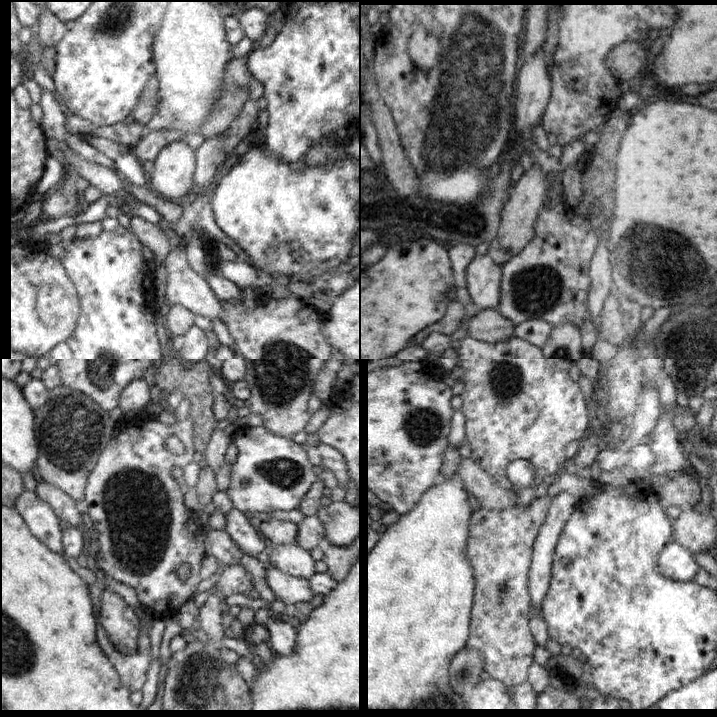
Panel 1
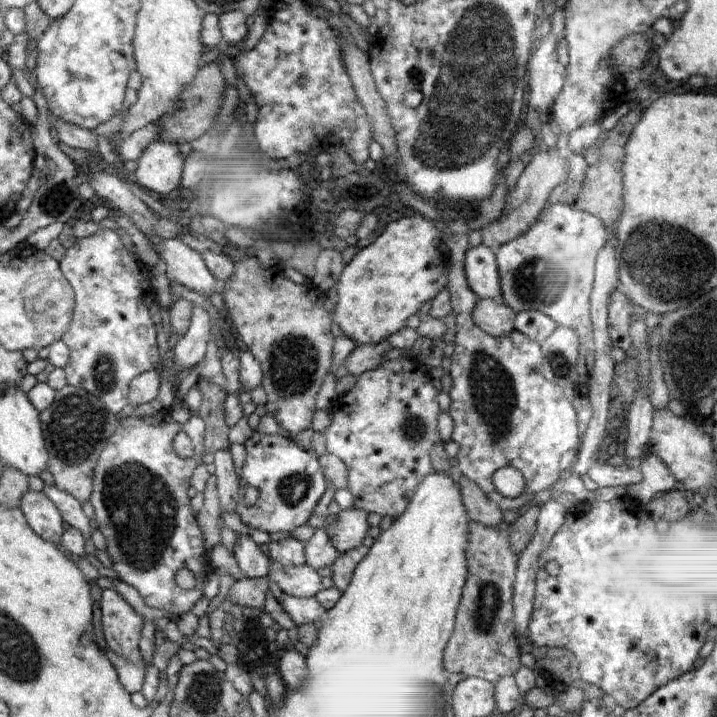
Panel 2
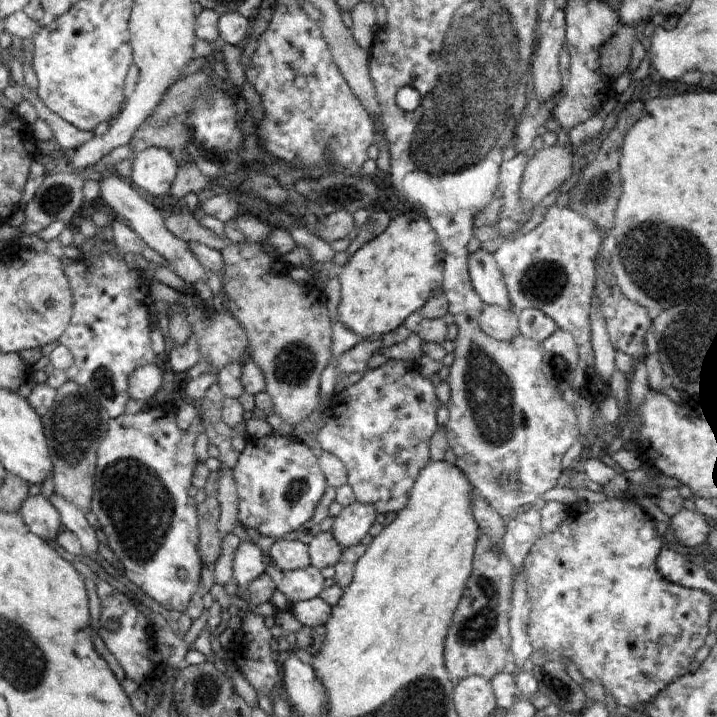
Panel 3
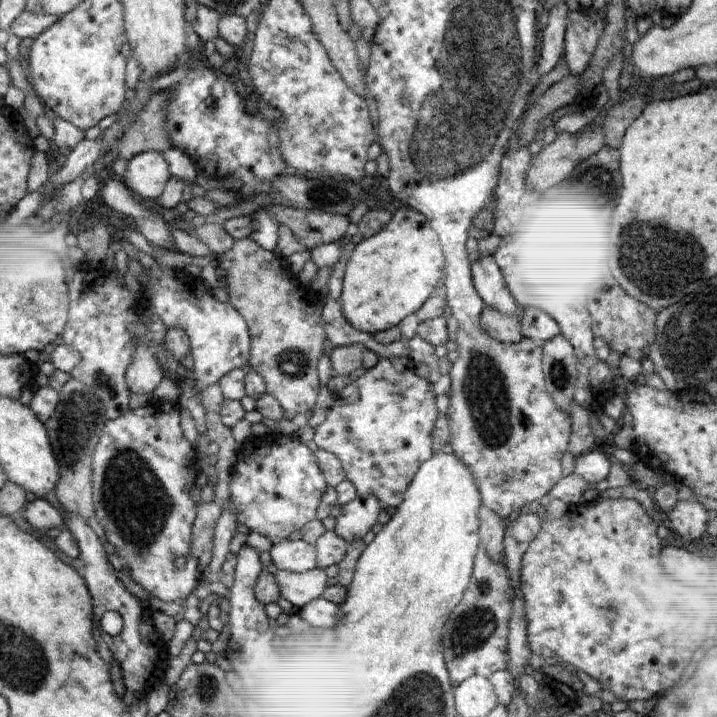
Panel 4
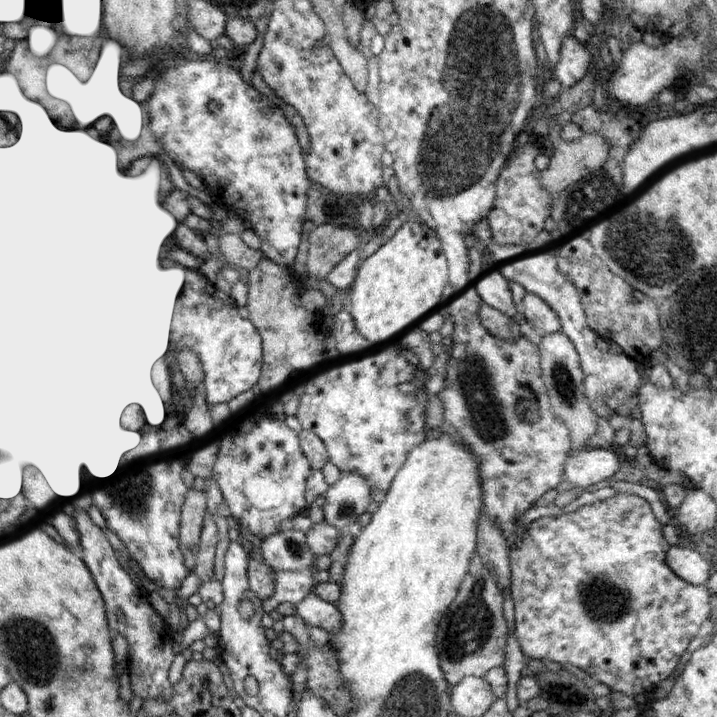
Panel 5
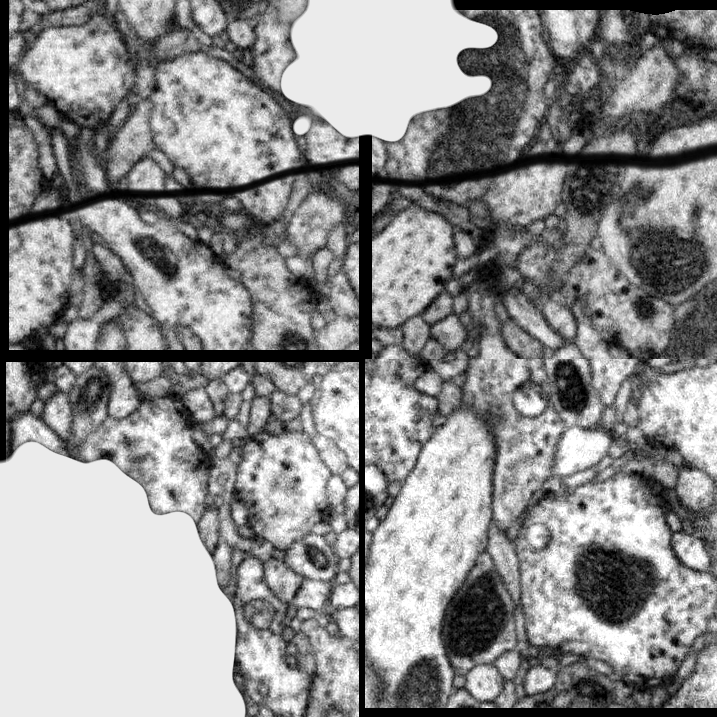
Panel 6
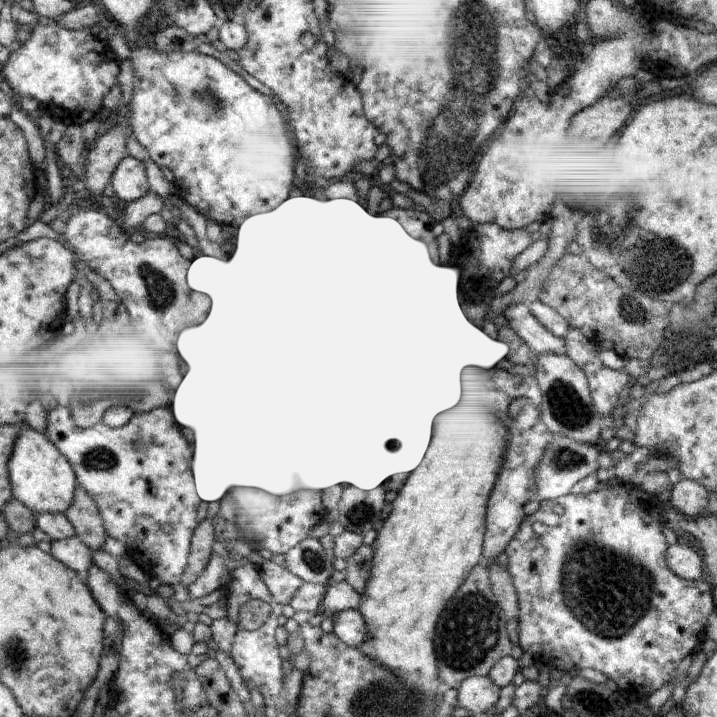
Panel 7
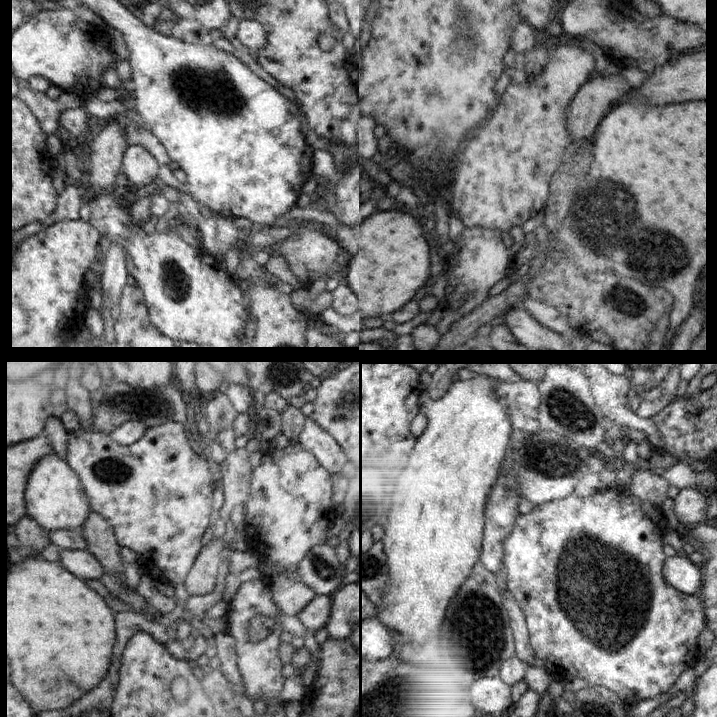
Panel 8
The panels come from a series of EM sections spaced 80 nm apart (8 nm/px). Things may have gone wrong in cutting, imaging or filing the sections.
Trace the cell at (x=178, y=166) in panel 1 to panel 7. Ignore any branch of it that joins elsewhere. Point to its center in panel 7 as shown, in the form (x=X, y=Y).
(x=131, y=182)

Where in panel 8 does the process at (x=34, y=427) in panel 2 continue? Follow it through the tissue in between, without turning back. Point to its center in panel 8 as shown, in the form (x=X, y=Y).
(x=56, y=499)

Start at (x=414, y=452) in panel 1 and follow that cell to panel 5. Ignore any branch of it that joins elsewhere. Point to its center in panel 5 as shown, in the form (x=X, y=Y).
(x=357, y=407)

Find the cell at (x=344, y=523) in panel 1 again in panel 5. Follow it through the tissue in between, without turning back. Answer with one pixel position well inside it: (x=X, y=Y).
(x=343, y=502)

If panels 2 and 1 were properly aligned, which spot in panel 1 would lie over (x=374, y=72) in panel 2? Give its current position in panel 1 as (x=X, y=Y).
(x=375, y=71)

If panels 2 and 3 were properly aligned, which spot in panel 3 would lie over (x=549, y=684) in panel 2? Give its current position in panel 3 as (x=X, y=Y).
(x=549, y=684)

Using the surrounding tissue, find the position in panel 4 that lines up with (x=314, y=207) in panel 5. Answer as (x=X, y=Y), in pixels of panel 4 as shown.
(x=297, y=193)

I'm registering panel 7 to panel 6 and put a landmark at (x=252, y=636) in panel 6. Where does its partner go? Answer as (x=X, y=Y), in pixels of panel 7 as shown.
(x=246, y=636)

